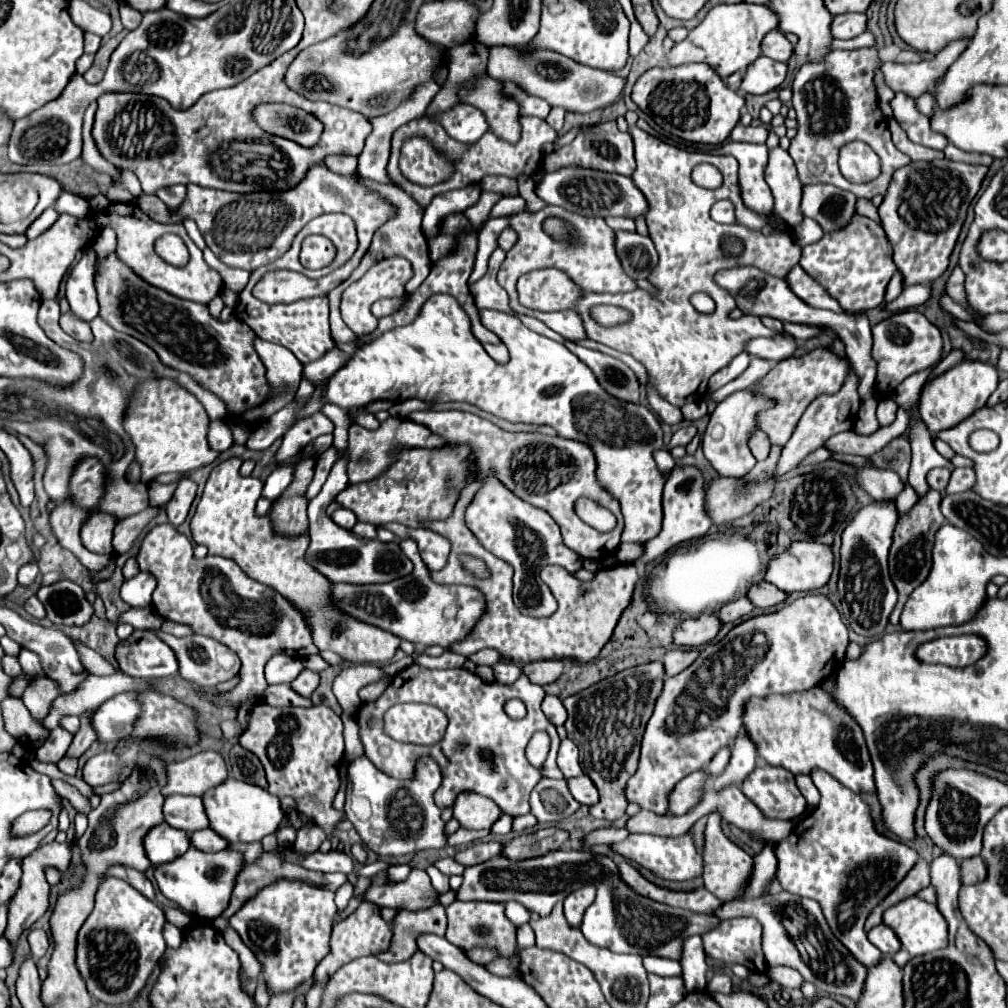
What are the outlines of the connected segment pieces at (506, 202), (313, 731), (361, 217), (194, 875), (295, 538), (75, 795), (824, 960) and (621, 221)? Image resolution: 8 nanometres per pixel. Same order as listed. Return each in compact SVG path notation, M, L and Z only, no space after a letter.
M503 197L503 199L499 199L499 201L493 205L490 219L516 214L519 213L519 211L525 211L525 201L523 201L523 197Z
M259 701L249 727L239 737L239 745L259 757L273 795L293 797L301 813L311 817L327 833L333 833L335 825L343 819L343 813L331 807L339 791L337 767L343 757L343 723L335 711L327 705L313 705L307 709L269 707L265 701Z
M313 165L313 169L309 169L301 185L297 185L291 191L277 193L277 199L275 193L241 195L241 193L225 193L215 189L201 189L199 185L187 185L187 189L189 189L189 197L185 199L185 205L181 205L181 213L169 213L169 209L161 205L161 199L153 195L139 195L135 197L133 203L151 219L161 223L181 223L185 217L193 217L199 225L199 231L207 247L213 253L217 253L217 257L225 265L239 267L249 273L269 263L273 257L281 257L285 251L289 251L295 235L311 219L325 213L347 213L357 225L357 235L359 235L357 253L341 269L333 271L323 279L325 287L317 287L315 296L326 296L335 285L343 283L351 275L351 271L359 265L361 257L369 249L375 229L381 227L393 215L393 207L385 199L381 199L379 195L367 191L357 183L357 173L337 175L329 171L325 165Z
M191 847L183 857L177 857L169 863L163 863L155 869L155 881L161 893L177 903L183 911L201 919L217 919L229 905L229 897L235 885L235 877L243 871L245 859L243 853L235 849L225 849L219 853L205 853Z
M233 457L233 459L227 459L223 461L221 465L217 465L213 471L211 471L211 477L205 485L205 491L203 491L203 497L191 517L191 537L197 545L205 545L209 549L209 555L221 555L221 557L227 557L227 559L233 559L251 579L275 589L277 593L281 593L299 613L305 613L305 621L307 621L307 627L313 635L313 643L317 645L319 651L335 651L339 653L343 659L351 661L351 663L387 663L391 661L391 657L395 655L395 651L399 649L399 643L401 639L393 633L387 633L375 625L367 625L347 613L341 613L341 609L335 607L335 603L331 601L331 595L333 595L333 583L323 577L311 563L307 563L305 559L305 553L307 553L307 547L309 547L309 533L301 533L301 535L281 535L273 529L273 523L271 523L271 517L269 513L259 517L255 513L255 507L257 500L261 497L264 483L261 483L259 479L255 477L241 477L239 473L239 467L241 467L241 459L239 457Z
M53 781L53 787L57 789L57 793L61 793L63 799L67 799L77 813L83 813L83 815L89 815L91 811L91 805L89 805L89 799L85 795L81 795L75 787L67 785L65 781Z
M781 891L777 895L765 895L757 899L751 897L745 901L733 901L733 905L721 905L715 915L721 919L755 917L763 925L761 947L769 967L789 965L797 969L803 979L813 983L823 995L843 995L851 997L853 1001L861 999L867 979L867 967L859 963L847 951L847 947L831 933L817 901Z
M607 217L605 221L607 221L607 225L609 225L613 231L635 231L635 221L633 221L633 219Z

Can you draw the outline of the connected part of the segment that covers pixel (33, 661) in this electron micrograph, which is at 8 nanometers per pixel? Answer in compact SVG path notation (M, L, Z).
M23 647L23 649L19 651L19 661L21 661L23 671L25 671L27 675L31 675L31 677L43 677L43 675L45 675L45 671L43 671L43 667L41 667L41 659L39 659L37 653L33 653L33 651L29 651L29 649Z

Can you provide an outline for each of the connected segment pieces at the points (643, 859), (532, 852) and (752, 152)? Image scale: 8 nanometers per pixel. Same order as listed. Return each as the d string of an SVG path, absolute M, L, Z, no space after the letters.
M691 829L683 833L681 837L669 837L669 839L665 837L665 843L661 843L657 835L637 835L635 833L635 835L629 835L621 843L613 843L611 849L619 853L621 857L649 869L655 877L661 877L667 881L689 881L689 879L703 875L703 857L695 851Z
M549 827L549 829L539 829L533 833L523 833L509 843L503 845L501 855L507 857L509 861L523 861L523 859L533 859L547 855L551 851L561 849L561 845L567 841L567 831Z
M729 141L715 149L717 155L733 155L739 161L739 191L747 209L769 217L773 215L773 195L763 179L767 147Z

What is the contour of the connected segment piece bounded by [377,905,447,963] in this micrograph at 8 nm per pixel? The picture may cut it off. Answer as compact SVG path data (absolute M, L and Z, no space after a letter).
M433 905L417 911L401 911L391 923L391 927L393 927L391 947L377 957L387 963L409 959L417 951L417 945L413 945L413 937L417 937L417 933L445 935L447 929L445 907Z

